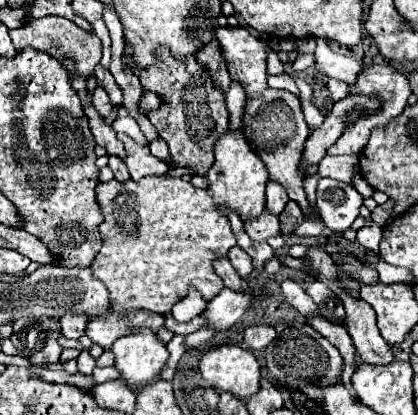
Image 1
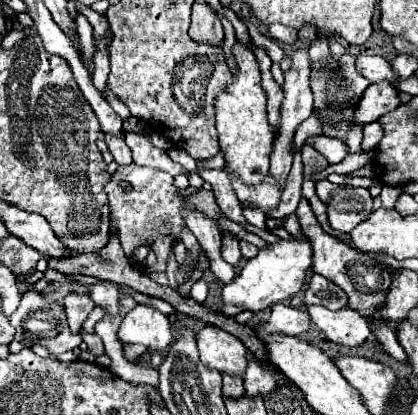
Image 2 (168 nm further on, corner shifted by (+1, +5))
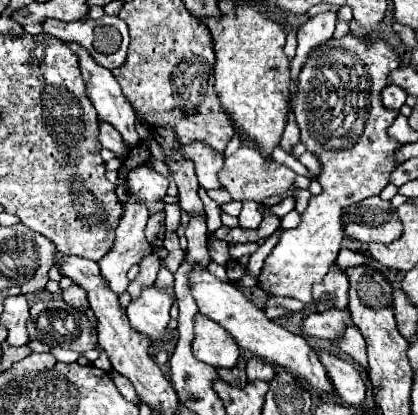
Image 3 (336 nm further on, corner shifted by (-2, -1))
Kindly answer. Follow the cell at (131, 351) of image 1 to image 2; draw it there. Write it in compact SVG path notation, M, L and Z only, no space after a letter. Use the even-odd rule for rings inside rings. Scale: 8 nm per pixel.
M137 304L123 318L117 330L117 338L123 344L143 344L147 350L157 352L167 350L173 340L173 334L165 314L157 312L155 308Z

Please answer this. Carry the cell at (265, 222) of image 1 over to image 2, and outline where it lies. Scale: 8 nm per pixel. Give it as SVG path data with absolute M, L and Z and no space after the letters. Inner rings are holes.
M265 176L265 182L261 186L245 186L243 182L237 182L237 178L231 180L237 198L241 200L243 208L257 208L265 214L273 212L279 204L281 192L277 192L277 186L273 186L273 178Z

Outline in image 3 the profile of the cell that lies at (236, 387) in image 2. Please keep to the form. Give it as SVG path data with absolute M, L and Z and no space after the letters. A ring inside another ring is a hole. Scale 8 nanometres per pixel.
M244 356L236 362L236 366L234 368L218 368L218 376L222 378L222 380L226 380L228 384L232 384L232 386L244 386L248 380L246 380L246 360L244 360Z

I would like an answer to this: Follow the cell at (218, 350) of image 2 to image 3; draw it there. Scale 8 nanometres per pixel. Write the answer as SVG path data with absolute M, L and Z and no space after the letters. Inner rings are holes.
M198 314L194 318L194 356L214 368L232 368L240 358L240 348L216 322Z

